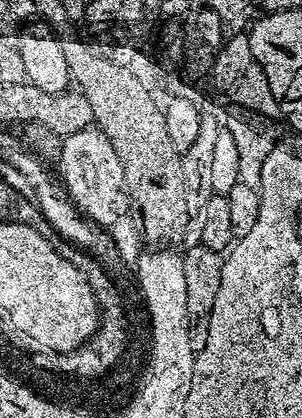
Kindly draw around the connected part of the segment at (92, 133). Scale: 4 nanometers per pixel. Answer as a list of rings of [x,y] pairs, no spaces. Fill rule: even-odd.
[[[87,126],[65,133],[61,142],[62,149],[56,164],[57,167],[62,167],[61,183],[74,207],[98,226],[109,226],[116,222],[116,218],[127,215],[124,170],[120,170],[120,158],[116,158],[116,150],[112,150],[112,142],[108,142],[106,135],[96,126]]]

